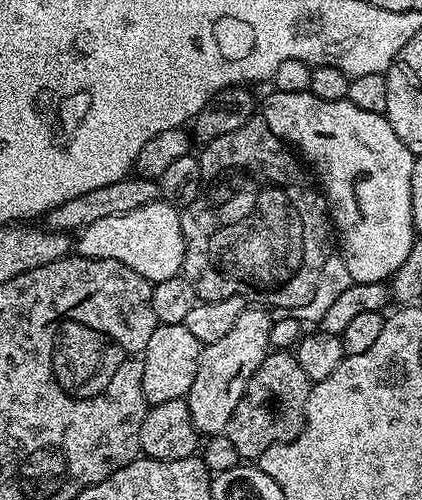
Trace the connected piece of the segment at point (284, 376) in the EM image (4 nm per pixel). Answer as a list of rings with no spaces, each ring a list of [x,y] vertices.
[[[274,350],[267,354],[256,374],[252,374],[244,398],[240,398],[224,433],[228,438],[232,438],[232,446],[236,446],[238,455],[243,461],[257,461],[272,446],[287,444],[299,436],[306,424],[311,387],[312,382],[304,374],[304,370],[300,370],[297,355],[286,350]]]

